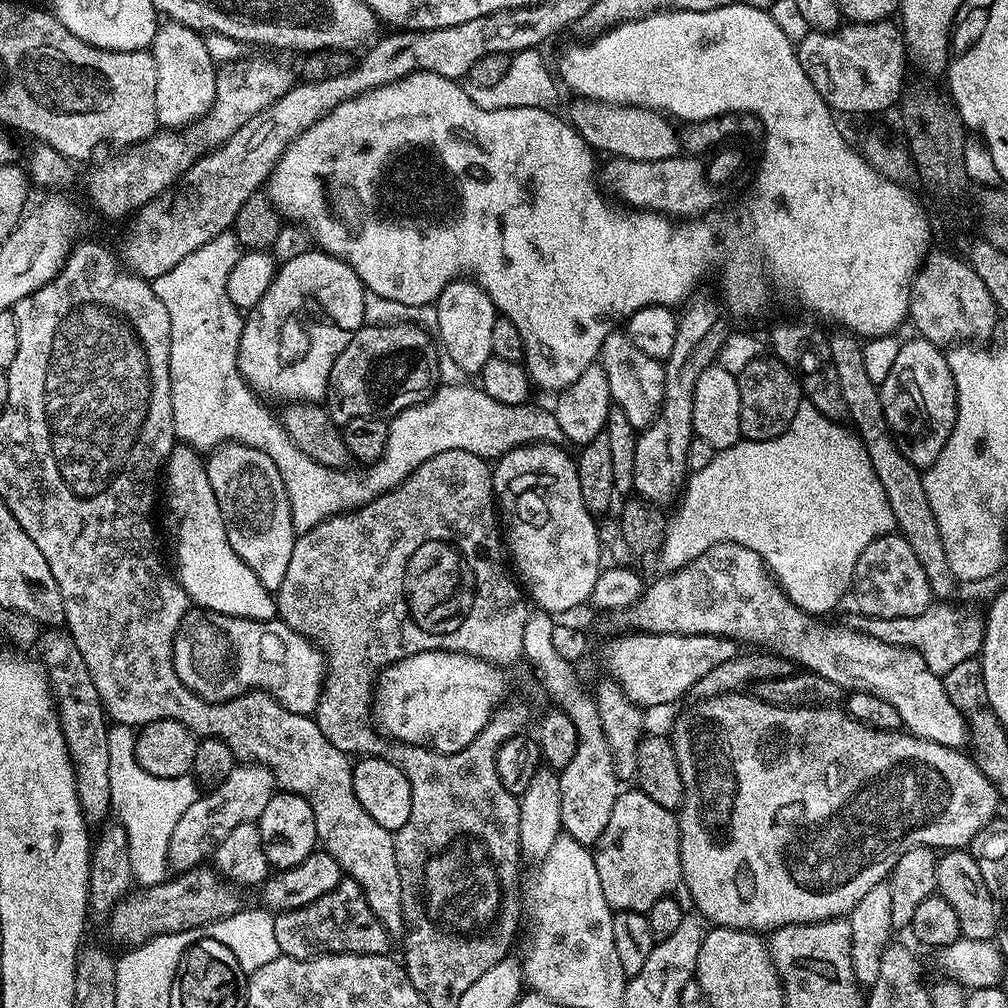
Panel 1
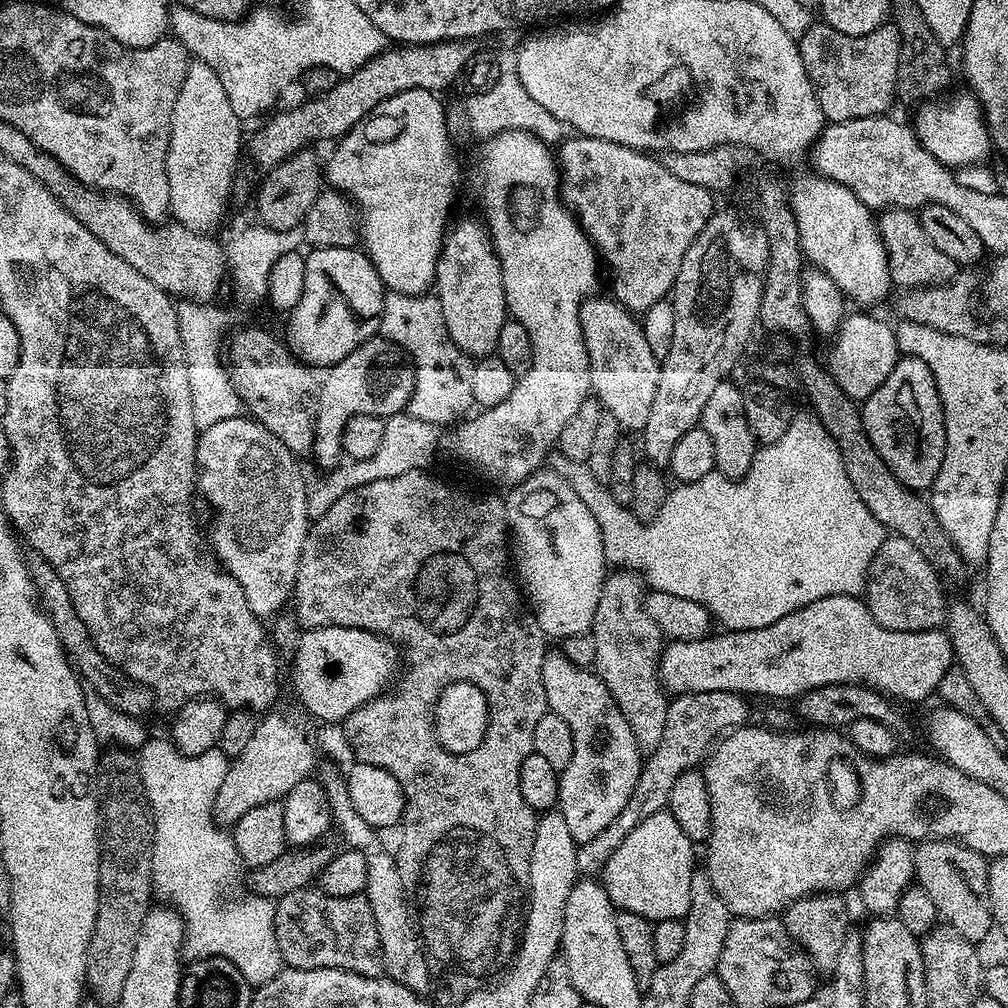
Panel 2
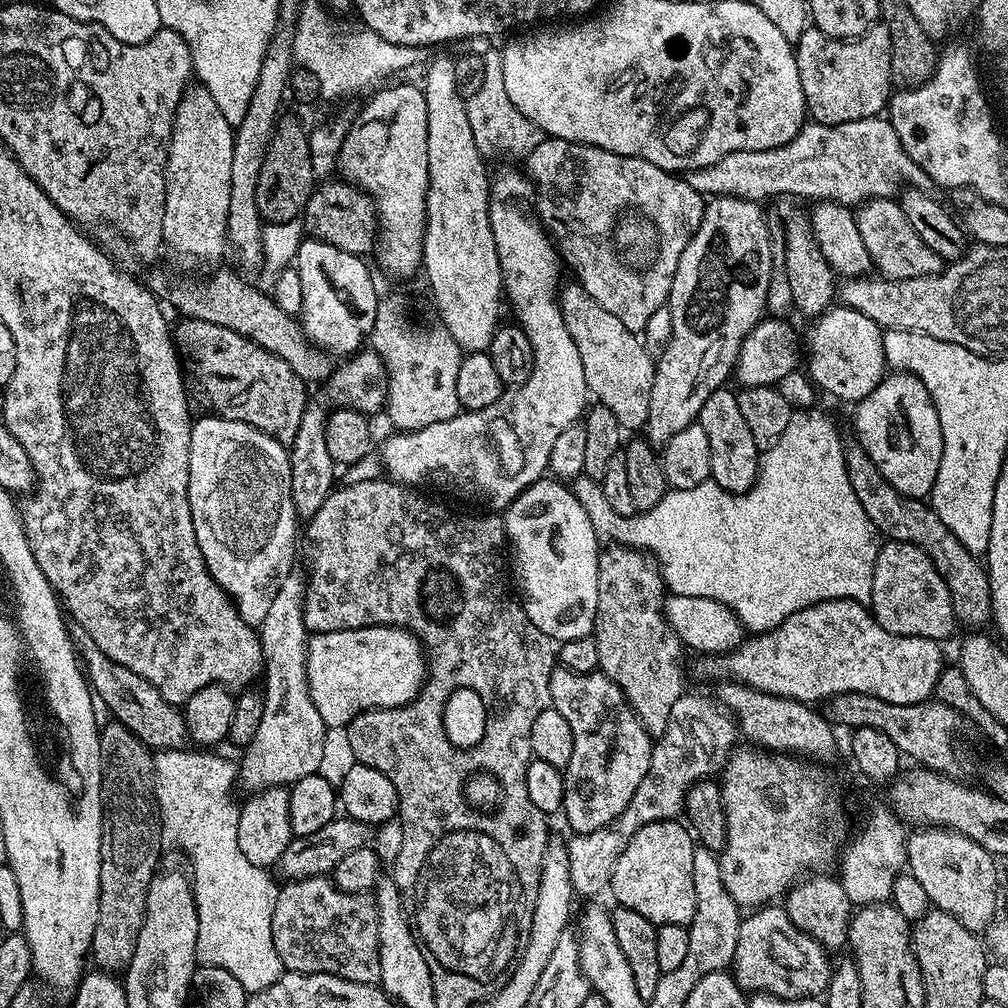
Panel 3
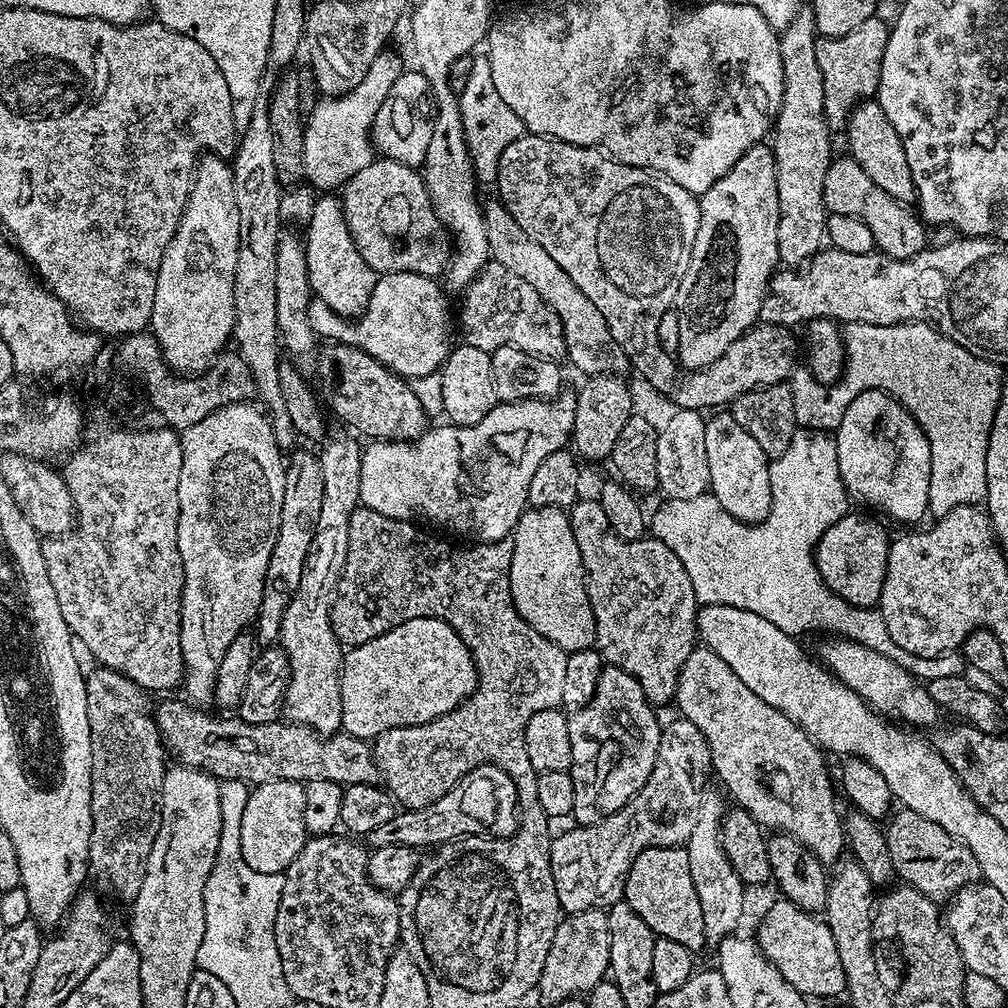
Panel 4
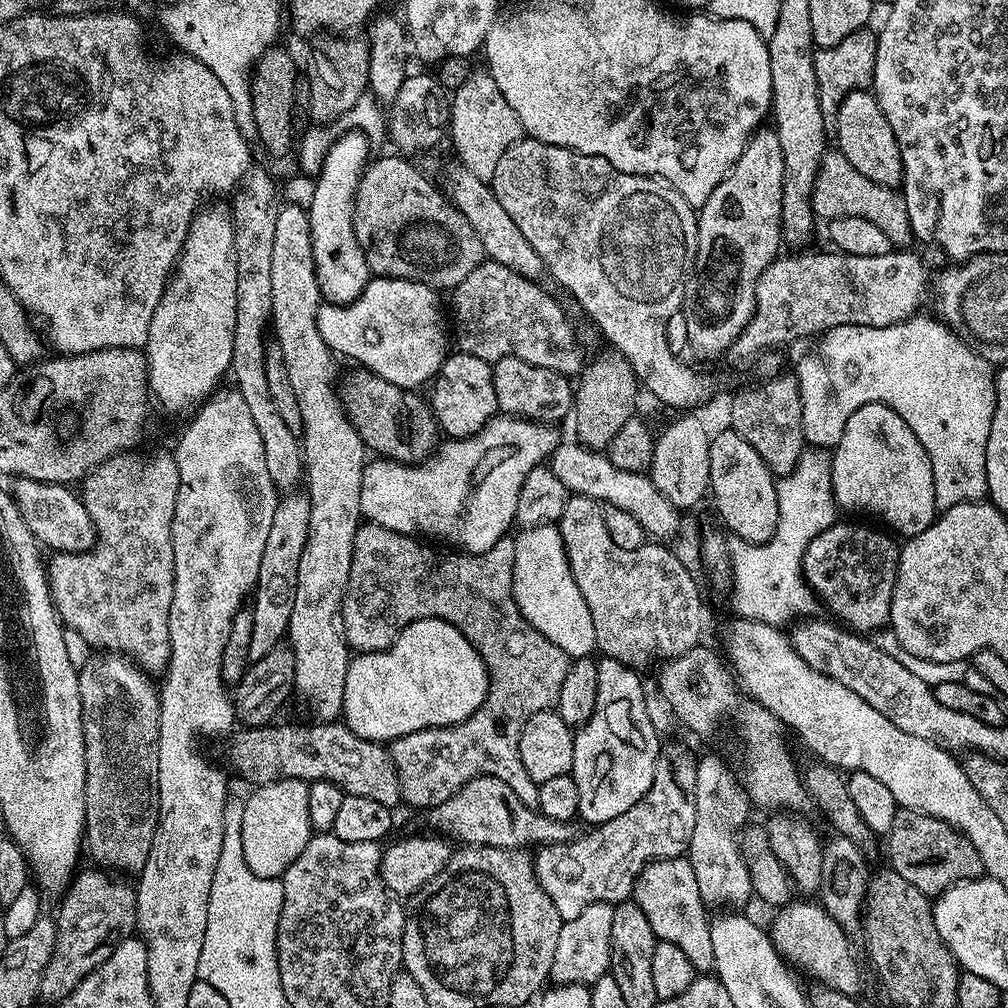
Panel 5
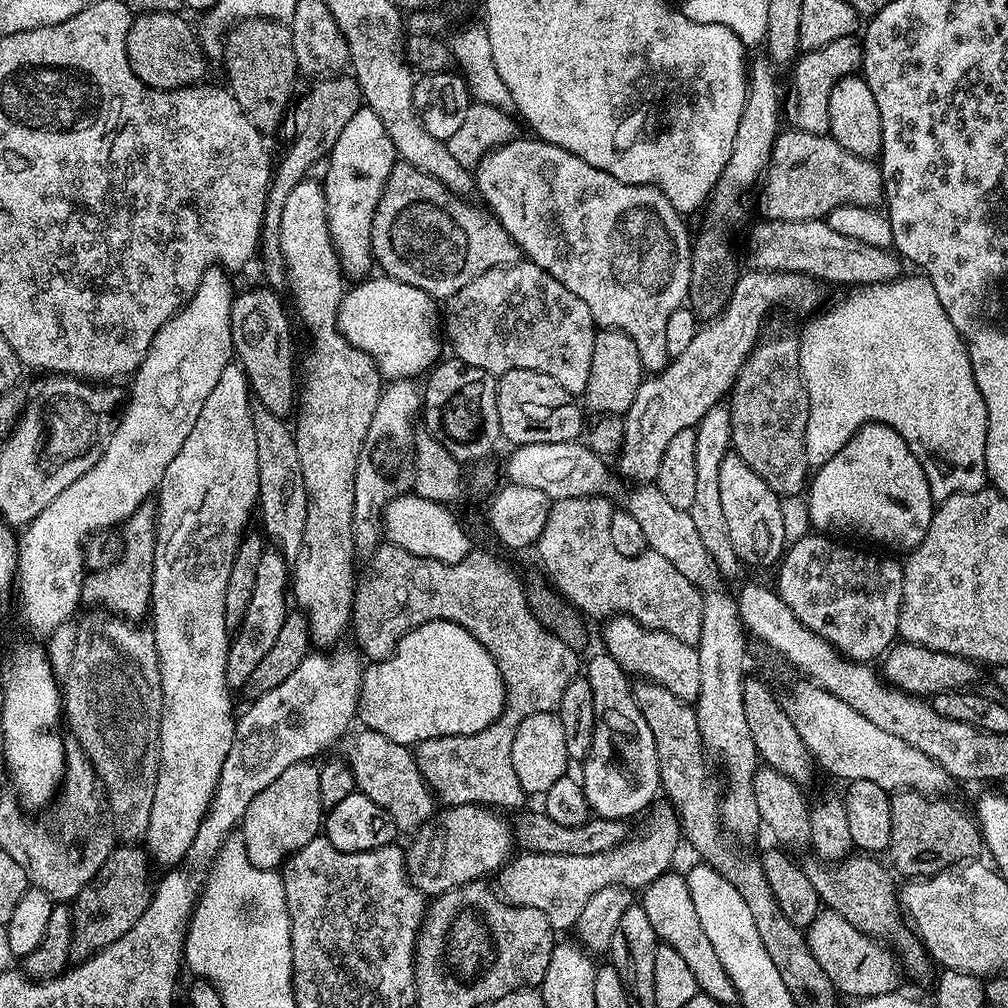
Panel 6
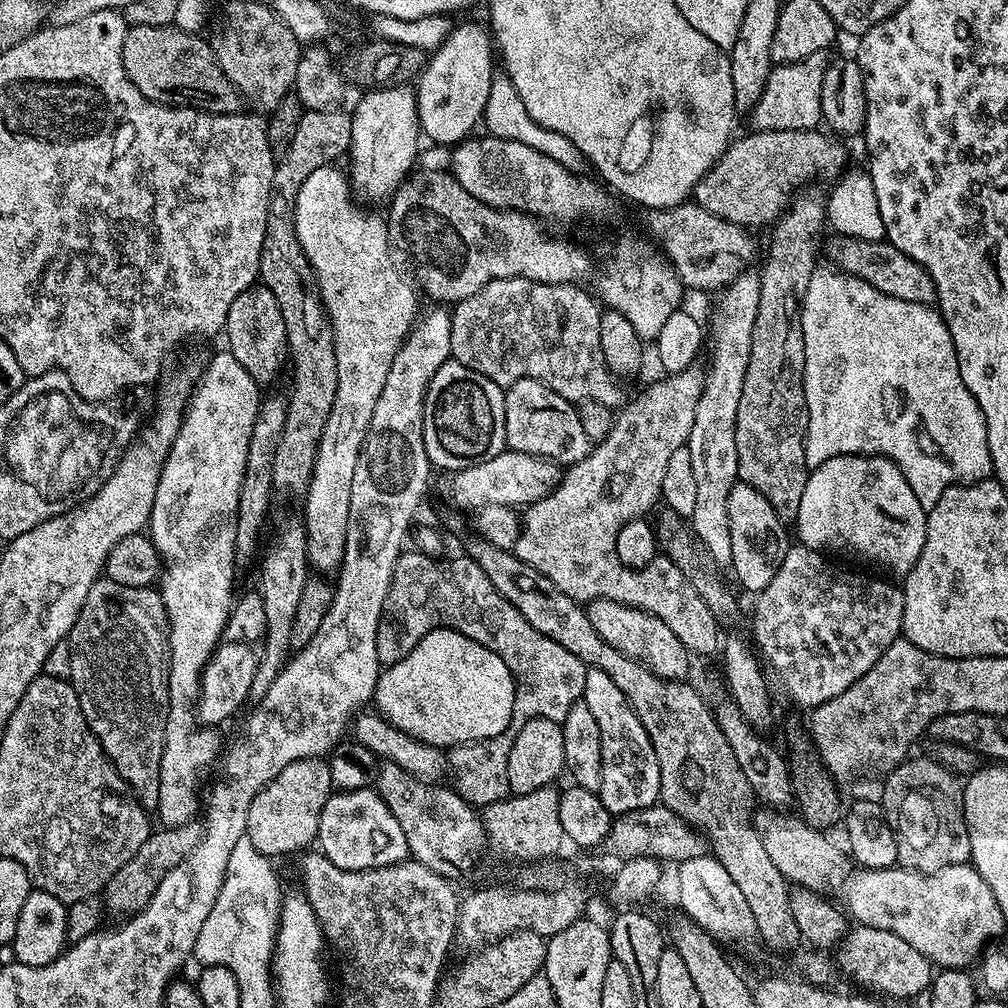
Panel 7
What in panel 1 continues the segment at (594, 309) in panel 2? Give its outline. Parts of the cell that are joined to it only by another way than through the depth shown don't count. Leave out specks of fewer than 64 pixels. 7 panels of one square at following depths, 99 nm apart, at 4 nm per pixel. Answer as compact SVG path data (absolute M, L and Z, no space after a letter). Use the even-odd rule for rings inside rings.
M613 330L608 333L601 342L598 363L600 369L604 371L613 405L619 406L622 414L630 418L636 429L647 428L656 417L660 403L664 400L665 365L661 361L650 358L650 354L644 354L624 330Z

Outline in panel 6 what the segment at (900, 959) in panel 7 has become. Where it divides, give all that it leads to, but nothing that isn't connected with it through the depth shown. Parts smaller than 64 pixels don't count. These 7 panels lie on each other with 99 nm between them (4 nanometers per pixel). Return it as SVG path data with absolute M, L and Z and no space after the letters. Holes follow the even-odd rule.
M820 911L806 930L806 935L814 958L818 958L818 966L830 974L837 993L863 998L895 992L901 987L902 965L891 947L881 946L867 932L850 926L850 922L837 912Z

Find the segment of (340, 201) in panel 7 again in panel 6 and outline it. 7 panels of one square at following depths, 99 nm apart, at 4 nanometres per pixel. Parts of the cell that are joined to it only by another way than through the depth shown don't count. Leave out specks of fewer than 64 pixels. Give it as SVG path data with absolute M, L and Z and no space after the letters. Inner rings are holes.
M306 178L302 182L298 182L298 186L294 186L294 190L290 190L290 194L286 194L286 202L282 206L282 222L280 223L280 245L282 246L282 254L284 255L284 266L286 269L287 279L290 281L290 288L292 284L292 300L294 303L296 303L296 312L298 315L300 315L301 322L304 323L306 327L308 327L308 332L310 335L312 335L312 353L310 353L308 356L308 373L306 373L305 376L303 373L302 393L298 400L298 416L300 412L300 418L296 422L297 425L295 424L294 426L294 435L296 438L296 445L298 446L298 454L300 455L300 461L302 462L302 478L306 482L306 494L308 495L308 509L306 510L306 530L302 534L302 546L300 547L300 552L294 558L294 567L291 569L291 572L290 572L290 592L291 592L291 595L294 597L295 603L297 600L297 602L301 604L301 605L300 604L297 604L297 605L299 605L304 615L307 616L308 618L308 625L310 626L310 630L312 631L313 645L315 645L317 649L328 650L328 649L331 649L333 645L335 645L335 644L332 644L335 642L335 640L340 640L343 638L344 631L345 631L345 634L349 631L349 628L352 622L352 600L356 596L356 586L358 583L358 576L355 576L356 570L352 566L352 559L354 558L357 559L357 556L358 556L358 553L356 551L356 539L354 538L354 480L356 478L356 467L358 466L358 458L360 457L360 451L362 450L362 446L364 445L364 439L366 438L366 430L370 430L370 418L374 418L374 410L378 406L378 398L380 397L380 394L382 391L382 375L379 369L376 368L376 364L372 360L371 355L368 353L364 353L360 349L356 349L350 343L350 341L348 341L341 334L339 330L339 326L337 325L338 316L339 316L339 306L340 306L340 303L343 302L343 298L346 293L346 285L344 286L344 282L346 282L346 275L343 268L340 267L340 259L336 257L336 247L332 245L332 235L330 234L330 230L328 229L328 207L326 206L326 198L324 197L323 183L321 183L319 179L316 179L316 180L312 180L312 179L313 178Z

